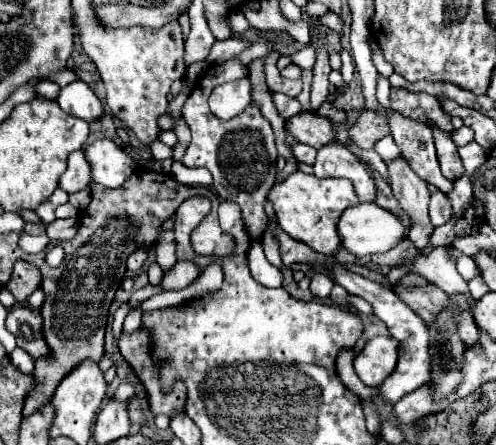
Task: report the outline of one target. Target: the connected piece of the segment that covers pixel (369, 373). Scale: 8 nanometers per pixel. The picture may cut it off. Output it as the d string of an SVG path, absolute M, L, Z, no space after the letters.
M374 337L354 357L354 369L364 385L376 387L394 371L396 359L398 343L392 337Z

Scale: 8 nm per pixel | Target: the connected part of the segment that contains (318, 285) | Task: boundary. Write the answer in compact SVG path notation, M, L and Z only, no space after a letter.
M318 271L318 273L312 277L310 291L312 291L312 295L314 295L316 299L326 299L326 297L330 295L332 287L334 287L334 281L332 281L328 275L324 275L324 273Z

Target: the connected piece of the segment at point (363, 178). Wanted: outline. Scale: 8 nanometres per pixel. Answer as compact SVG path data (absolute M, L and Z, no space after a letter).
M330 141L320 147L314 163L314 175L316 177L346 177L352 181L358 199L374 201L376 199L376 185L374 179L364 169L366 165L356 159L344 143Z

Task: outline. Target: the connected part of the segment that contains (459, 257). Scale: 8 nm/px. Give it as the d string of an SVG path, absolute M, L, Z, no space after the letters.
M452 251L452 257L456 257L456 263L458 263L458 271L462 273L462 277L466 279L466 281L470 281L470 279L474 279L474 277L480 277L480 271L478 271L478 265L474 263L474 259L472 257L468 257L468 255L464 255L464 253L460 253L460 251Z

